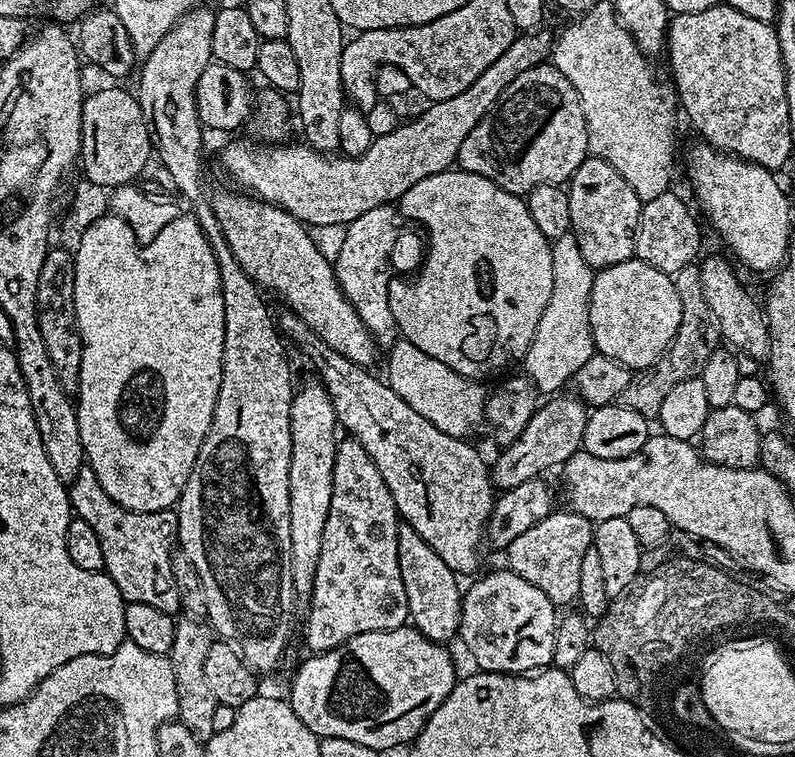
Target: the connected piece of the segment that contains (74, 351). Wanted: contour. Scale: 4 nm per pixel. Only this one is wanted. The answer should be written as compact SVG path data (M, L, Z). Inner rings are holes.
M49 247L42 270L38 270L36 287L36 325L38 330L42 330L42 342L46 346L46 354L50 354L50 366L54 366L54 374L58 374L60 385L69 394L79 393L82 370L82 342L74 310L75 265L75 255L69 249L67 252L64 248Z

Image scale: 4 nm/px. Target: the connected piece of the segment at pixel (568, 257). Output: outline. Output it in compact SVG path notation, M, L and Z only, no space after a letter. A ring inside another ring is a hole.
M569 234L558 238L557 240L551 241L552 245L552 265L554 266L554 286L550 290L550 302L546 302L546 310L542 310L542 319L538 321L538 330L534 330L534 338L532 339L532 344L528 348L528 352L525 354L522 361L523 371L527 375L531 376L533 384L536 385L537 389L544 390L544 388L556 388L552 390L560 390L563 384L569 385L573 378L580 370L580 367L585 365L587 361L590 360L594 353L592 347L592 331L590 330L590 290L592 289L592 278L594 275L594 269L586 262L586 258L582 258L582 250L578 250L578 242L576 237Z

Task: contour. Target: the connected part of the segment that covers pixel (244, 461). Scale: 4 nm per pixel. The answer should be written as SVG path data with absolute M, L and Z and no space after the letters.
M201 6L192 8L181 20L176 21L166 38L162 38L139 65L138 99L148 123L155 155L160 155L173 186L190 203L197 203L194 215L218 262L224 307L222 386L218 390L212 425L198 450L198 458L175 509L178 548L186 554L186 558L190 558L194 570L198 570L198 578L202 578L202 590L206 590L208 603L206 620L213 633L219 639L236 645L249 668L257 674L263 674L274 671L276 663L283 658L288 634L292 630L294 593L290 578L290 406L294 383L292 368L288 365L288 352L284 349L286 344L273 313L268 313L265 293L260 285L248 277L246 270L238 266L238 258L234 258L222 234L222 226L218 226L218 218L214 218L214 210L205 199L204 188L200 185L200 175L204 172L200 151L204 148L206 132L196 109L196 86L198 78L202 78L202 70L213 63L210 38L214 38L215 17L213 9Z

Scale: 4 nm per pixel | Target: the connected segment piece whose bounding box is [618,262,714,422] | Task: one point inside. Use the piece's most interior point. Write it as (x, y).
(685, 358)

